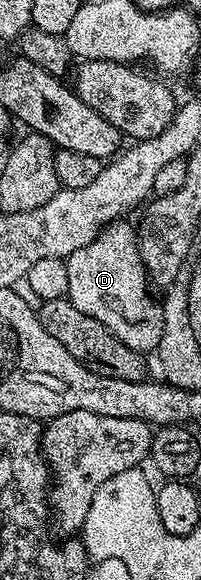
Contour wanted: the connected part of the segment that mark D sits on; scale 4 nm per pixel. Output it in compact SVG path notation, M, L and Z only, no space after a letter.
M112 223L99 236L85 247L73 251L65 258L67 270L69 271L69 291L67 297L85 315L97 319L97 323L104 325L110 333L125 347L133 347L138 353L147 355L155 351L159 345L162 335L163 311L160 302L151 298L151 293L147 290L149 278L147 268L143 265L143 260L139 254L139 242L134 228L131 229L124 223Z

